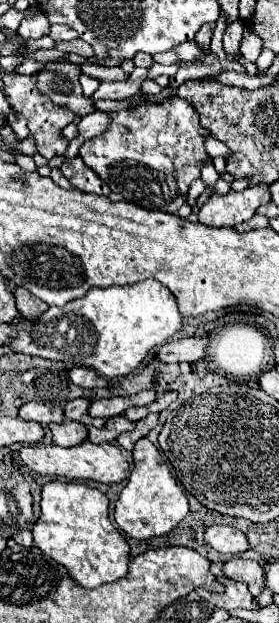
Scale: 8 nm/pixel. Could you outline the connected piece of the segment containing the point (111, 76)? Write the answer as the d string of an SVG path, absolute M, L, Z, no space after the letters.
M84 62L80 64L82 72L92 76L92 78L98 78L98 80L104 80L104 82L122 82L128 78L128 74L122 72L122 68L106 68L106 66L100 66L100 64L92 64L92 62Z

